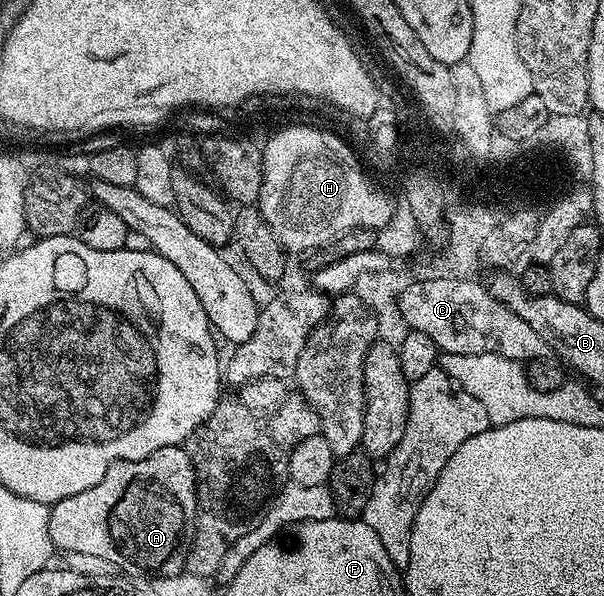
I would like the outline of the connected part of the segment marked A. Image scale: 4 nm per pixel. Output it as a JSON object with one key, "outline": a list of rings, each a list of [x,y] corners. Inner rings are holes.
{"outline":[[[175,444],[174,446],[162,446],[162,450],[154,450],[141,460],[115,460],[106,470],[102,482],[90,486],[90,490],[82,490],[82,494],[70,494],[70,498],[62,498],[58,503],[51,505],[48,510],[48,533],[52,539],[53,549],[61,553],[77,552],[78,554],[94,554],[98,558],[106,558],[117,569],[119,568],[149,568],[152,574],[160,576],[178,575],[184,571],[188,547],[192,544],[192,535],[196,529],[196,471],[190,462],[190,454],[187,447]]]}

